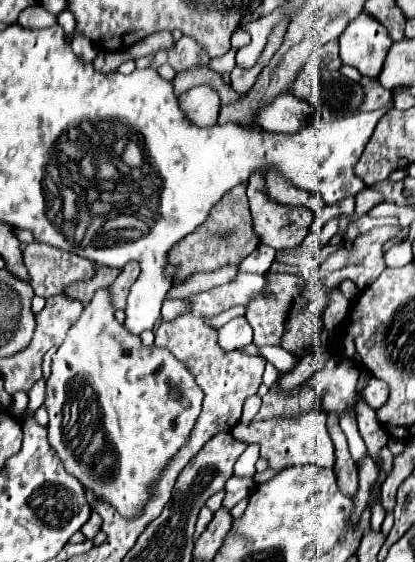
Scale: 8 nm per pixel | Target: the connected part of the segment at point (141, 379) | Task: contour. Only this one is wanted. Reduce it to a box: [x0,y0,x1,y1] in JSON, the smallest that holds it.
[45,287,203,517]

